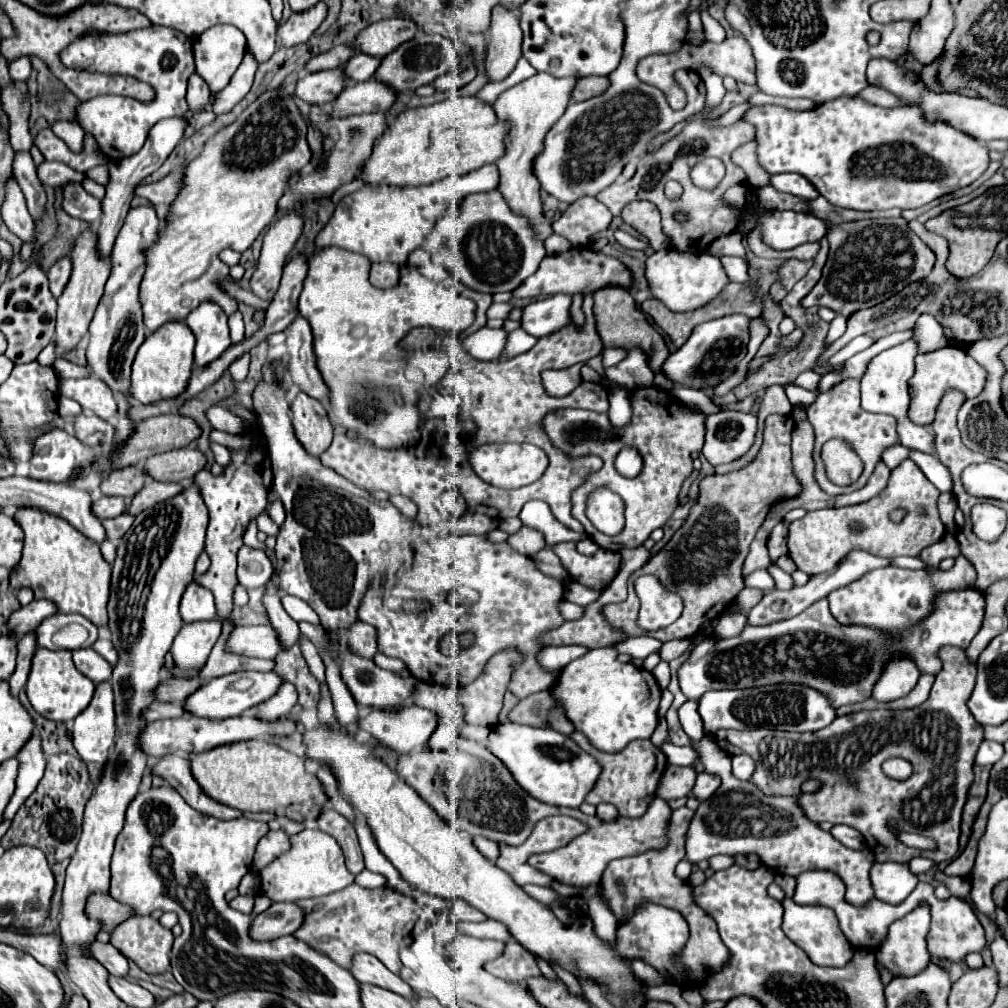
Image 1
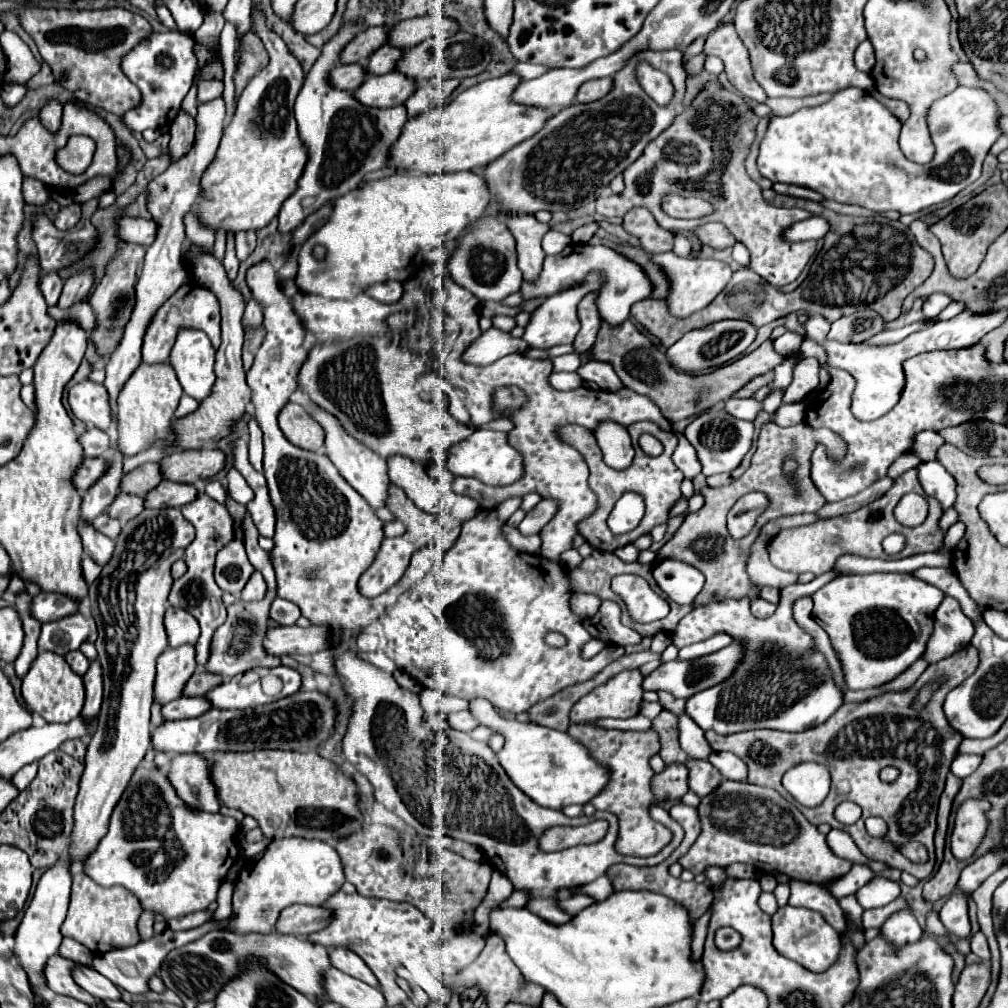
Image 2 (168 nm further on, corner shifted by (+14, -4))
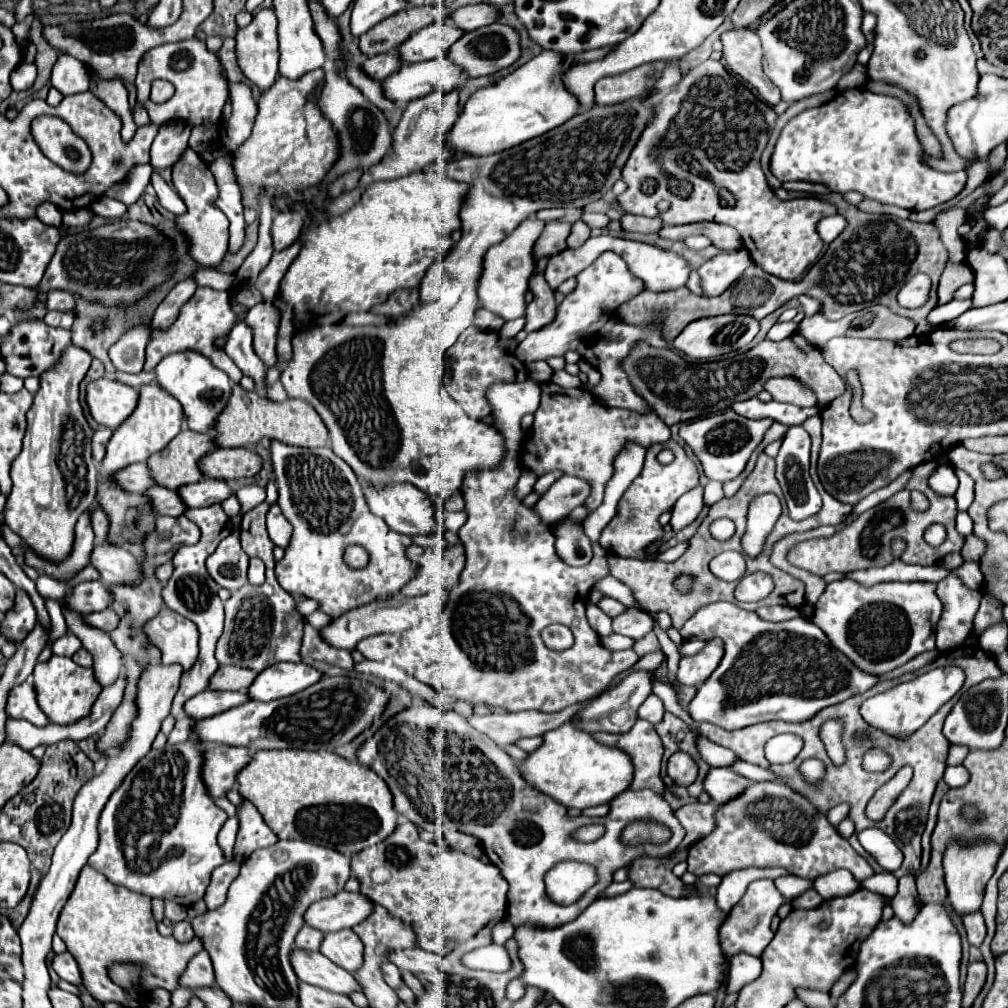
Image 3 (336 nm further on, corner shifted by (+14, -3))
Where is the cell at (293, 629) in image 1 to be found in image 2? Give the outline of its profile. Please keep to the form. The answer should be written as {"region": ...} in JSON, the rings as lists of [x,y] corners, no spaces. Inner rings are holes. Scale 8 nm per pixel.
{"region":[[[253,572],[253,576],[249,578],[247,586],[241,592],[241,598],[243,600],[261,600],[265,596],[265,590],[267,590],[267,586],[265,586],[261,572]]]}

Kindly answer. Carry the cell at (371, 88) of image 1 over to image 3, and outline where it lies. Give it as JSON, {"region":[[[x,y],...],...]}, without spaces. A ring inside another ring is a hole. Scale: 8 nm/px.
{"region":[[[447,57],[407,63],[389,75],[389,79],[381,81],[383,95],[393,103],[407,103],[419,99],[421,95],[429,95],[433,91],[453,91],[459,87],[463,73],[457,65],[453,65]]]}

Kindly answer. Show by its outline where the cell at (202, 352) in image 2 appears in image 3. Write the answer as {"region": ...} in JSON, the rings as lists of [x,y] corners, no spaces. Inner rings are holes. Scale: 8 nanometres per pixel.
{"region":[[[179,351],[179,353],[167,355],[155,367],[155,373],[157,373],[157,383],[165,391],[175,395],[175,399],[179,399],[179,403],[183,405],[187,427],[199,433],[211,431],[217,415],[223,411],[229,399],[229,391],[233,387],[229,377],[221,373],[221,369],[217,369],[203,353],[197,353],[197,351]]]}

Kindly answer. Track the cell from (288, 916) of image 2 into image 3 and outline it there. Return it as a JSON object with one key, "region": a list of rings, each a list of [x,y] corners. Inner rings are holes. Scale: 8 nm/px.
{"region":[[[341,891],[329,899],[315,901],[305,911],[305,923],[323,933],[351,929],[371,913],[373,903],[361,893]]]}

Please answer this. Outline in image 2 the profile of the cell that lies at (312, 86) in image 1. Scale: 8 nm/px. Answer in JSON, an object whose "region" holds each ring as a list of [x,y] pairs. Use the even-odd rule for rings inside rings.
{"region":[[[341,64],[341,66],[333,68],[329,80],[335,88],[357,90],[363,84],[365,76],[367,76],[365,66],[361,66],[361,64]]]}

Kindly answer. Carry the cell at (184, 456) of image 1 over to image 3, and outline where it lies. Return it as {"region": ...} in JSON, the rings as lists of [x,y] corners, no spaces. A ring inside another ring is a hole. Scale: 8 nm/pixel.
{"region":[[[215,449],[199,459],[199,469],[211,479],[239,479],[253,477],[261,469],[261,457],[249,449]]]}

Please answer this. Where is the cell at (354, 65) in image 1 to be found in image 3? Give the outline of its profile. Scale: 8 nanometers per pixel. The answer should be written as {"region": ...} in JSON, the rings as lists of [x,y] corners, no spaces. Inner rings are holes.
{"region":[[[433,23],[415,31],[407,41],[403,41],[397,49],[397,55],[401,63],[429,61],[445,55],[459,37],[461,31],[455,31],[455,27],[449,27],[449,23]]]}

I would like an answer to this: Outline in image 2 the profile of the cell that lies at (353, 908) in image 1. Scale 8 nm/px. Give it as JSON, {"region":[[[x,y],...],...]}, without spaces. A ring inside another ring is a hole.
{"region":[[[343,890],[335,892],[335,896],[331,896],[323,906],[333,910],[335,920],[325,930],[311,934],[309,940],[319,942],[325,948],[333,948],[333,946],[339,946],[339,944],[349,946],[373,970],[375,978],[379,980],[381,992],[383,992],[383,996],[387,1000],[387,1006],[405,1004],[407,994],[395,982],[395,978],[397,978],[395,968],[397,968],[397,964],[401,964],[399,962],[399,950],[401,950],[401,946],[407,946],[411,942],[409,936],[419,936],[419,946],[429,944],[427,918],[411,904],[365,898],[365,896],[357,894],[357,892],[355,894],[345,894]]]}

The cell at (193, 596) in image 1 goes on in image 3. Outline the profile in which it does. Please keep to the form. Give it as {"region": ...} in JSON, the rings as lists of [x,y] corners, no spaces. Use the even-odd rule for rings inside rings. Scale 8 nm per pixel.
{"region":[[[165,607],[145,625],[145,633],[161,649],[163,665],[181,663],[183,669],[189,669],[193,659],[197,659],[199,631],[195,623],[183,615],[177,615]]]}

